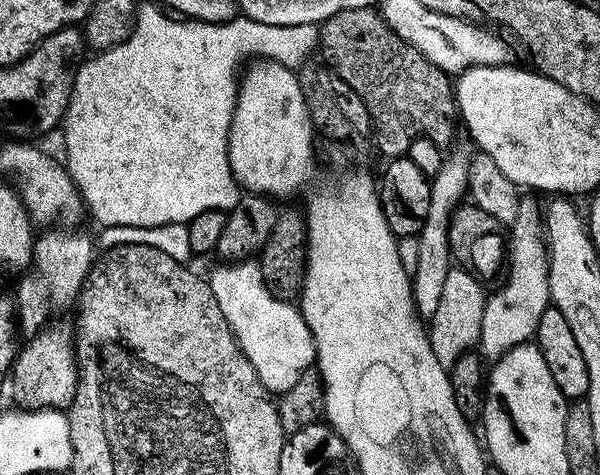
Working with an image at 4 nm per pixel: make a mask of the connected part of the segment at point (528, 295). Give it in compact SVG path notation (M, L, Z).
M523 196L520 200L519 211L515 222L509 228L511 236L507 238L507 250L509 246L509 274L507 282L497 292L488 295L485 302L483 324L480 328L481 340L479 343L482 355L491 362L501 358L523 342L530 341L537 333L539 320L543 312L549 309L551 304L550 280L549 280L549 254L544 229L541 225L541 206L533 198Z

